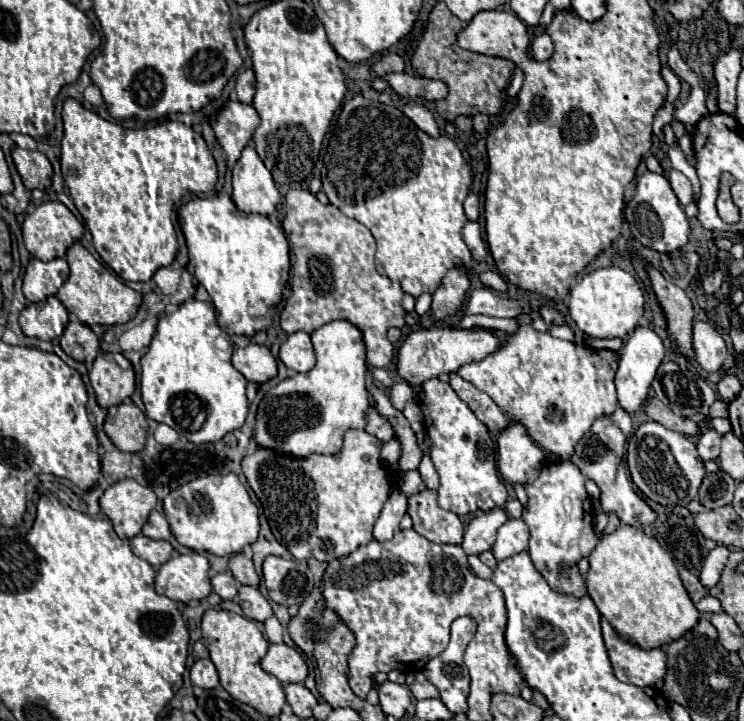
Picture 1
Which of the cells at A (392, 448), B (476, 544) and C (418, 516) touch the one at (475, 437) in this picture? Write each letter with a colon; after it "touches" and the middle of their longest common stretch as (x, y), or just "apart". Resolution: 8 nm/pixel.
A: apart
B: touches (485, 511)
C: touches (446, 509)

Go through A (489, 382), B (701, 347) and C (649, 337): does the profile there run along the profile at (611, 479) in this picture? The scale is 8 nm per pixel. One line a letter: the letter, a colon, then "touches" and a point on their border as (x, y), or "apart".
A: touches (589, 429)
B: apart
C: touches (624, 410)

